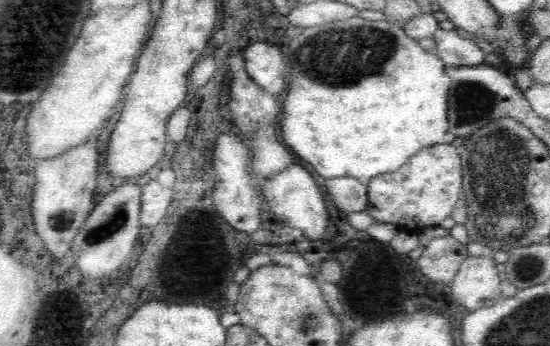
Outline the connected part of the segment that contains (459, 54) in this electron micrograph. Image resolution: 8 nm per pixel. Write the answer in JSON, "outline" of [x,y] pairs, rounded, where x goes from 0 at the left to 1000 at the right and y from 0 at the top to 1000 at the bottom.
{"outline":[[[796,81],[787,107],[793,150],[807,188],[865,194],[880,182],[885,156],[858,116],[836,107],[824,84]]]}

